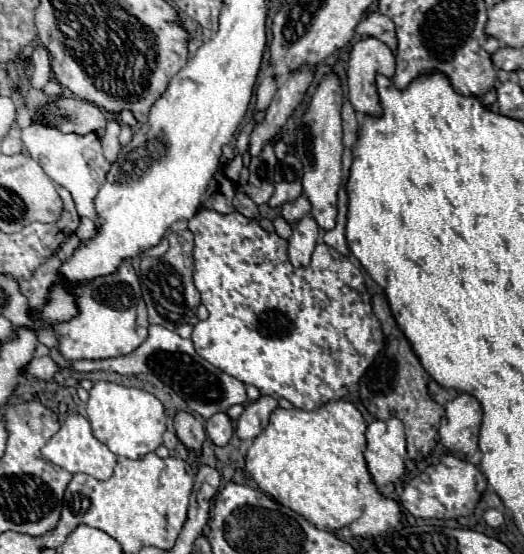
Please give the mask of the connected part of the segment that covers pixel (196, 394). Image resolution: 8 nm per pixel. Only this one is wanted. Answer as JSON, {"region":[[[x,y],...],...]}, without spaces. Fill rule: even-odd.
{"region":[[[149,326],[147,340],[127,356],[107,358],[107,360],[77,360],[77,362],[73,362],[71,368],[77,372],[107,370],[107,372],[117,372],[117,374],[127,374],[127,376],[155,374],[165,384],[169,384],[187,402],[187,406],[193,412],[201,414],[203,418],[209,418],[215,412],[227,412],[227,408],[231,408],[233,404],[247,402],[243,382],[221,372],[217,366],[211,366],[207,360],[199,358],[191,340],[185,340],[177,332],[171,332],[163,326]]]}

